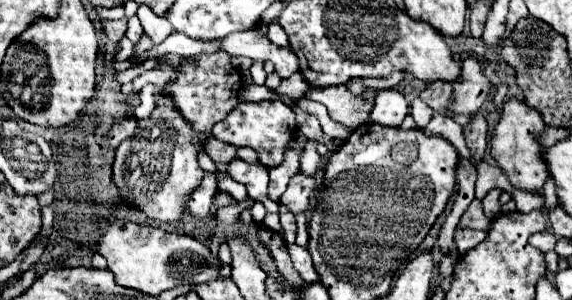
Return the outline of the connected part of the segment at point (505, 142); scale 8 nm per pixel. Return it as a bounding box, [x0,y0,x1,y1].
[492,97,548,191]

